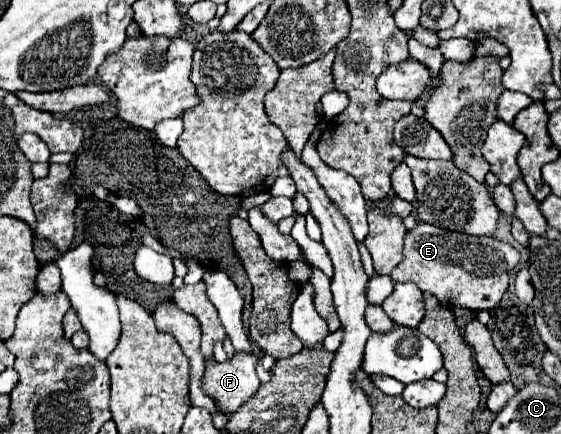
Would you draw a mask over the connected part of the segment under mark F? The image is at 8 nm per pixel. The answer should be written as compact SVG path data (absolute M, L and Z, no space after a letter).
M236 352L230 360L206 360L202 390L212 398L218 412L230 416L258 392L260 380L256 376L258 358L250 352Z

